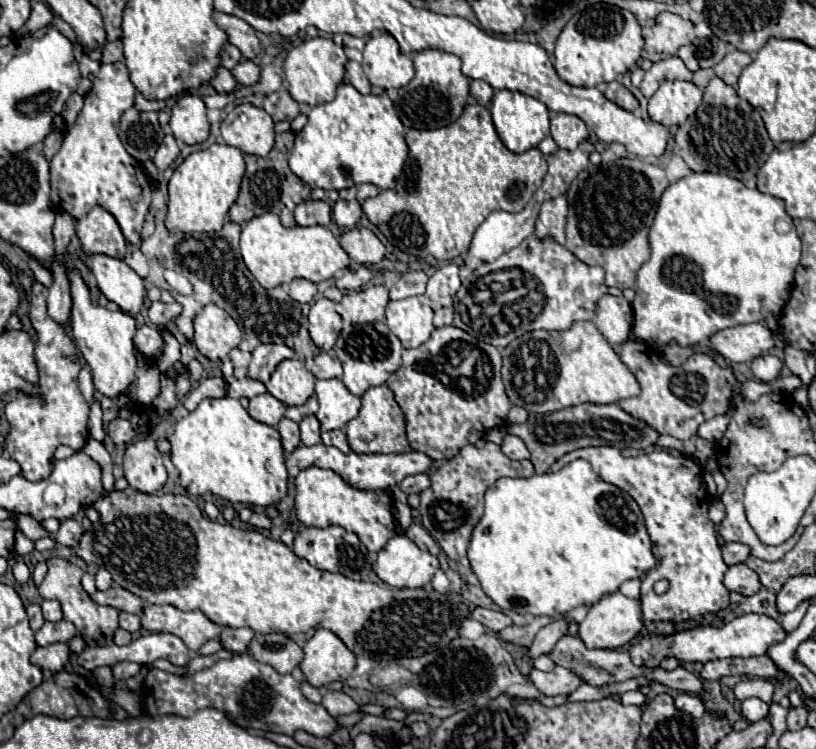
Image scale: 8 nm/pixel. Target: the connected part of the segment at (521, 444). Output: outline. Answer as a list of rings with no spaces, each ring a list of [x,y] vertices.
[[[505,435],[505,441],[503,441],[501,449],[503,449],[503,453],[505,453],[509,459],[521,461],[521,459],[529,459],[529,457],[531,457],[531,453],[527,453],[525,441],[523,441],[521,437],[515,437],[515,435]]]

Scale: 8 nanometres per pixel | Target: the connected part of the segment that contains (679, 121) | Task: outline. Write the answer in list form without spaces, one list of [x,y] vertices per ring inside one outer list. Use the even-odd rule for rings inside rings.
[[[663,81],[663,85],[649,99],[649,117],[667,127],[683,125],[701,103],[703,91],[689,81]]]

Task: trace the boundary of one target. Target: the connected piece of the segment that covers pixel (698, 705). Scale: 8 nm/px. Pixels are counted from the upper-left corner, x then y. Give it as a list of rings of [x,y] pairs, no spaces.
[[[679,693],[677,697],[675,697],[675,707],[679,709],[679,711],[683,711],[683,713],[689,713],[691,717],[703,717],[703,713],[705,713],[705,705],[703,705],[703,701],[699,699],[699,697],[695,697],[695,695],[689,695],[689,693]]]

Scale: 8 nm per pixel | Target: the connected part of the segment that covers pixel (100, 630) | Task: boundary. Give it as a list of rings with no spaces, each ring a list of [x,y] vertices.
[[[53,557],[53,559],[47,559],[47,565],[49,565],[49,575],[45,575],[43,583],[39,585],[39,593],[43,599],[57,599],[61,603],[61,609],[63,609],[63,619],[65,621],[71,621],[77,631],[79,631],[79,637],[89,645],[107,645],[113,641],[113,635],[117,631],[117,615],[119,611],[113,609],[113,607],[101,607],[101,605],[95,605],[89,595],[83,591],[81,587],[81,575],[83,571],[65,561],[65,559],[59,559],[59,557]]]

